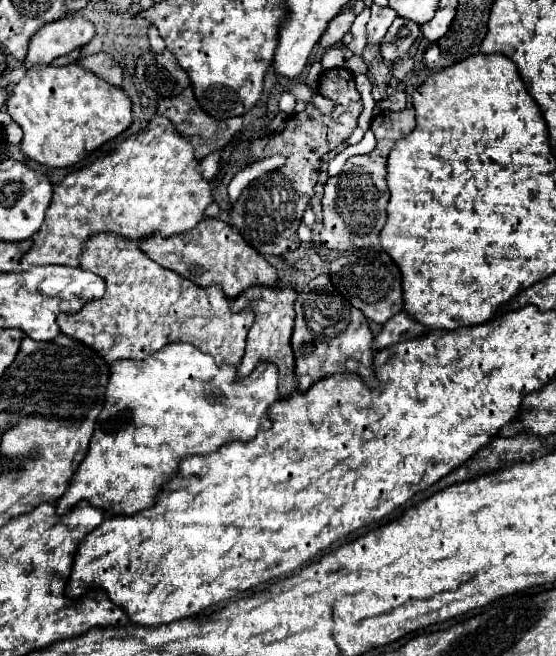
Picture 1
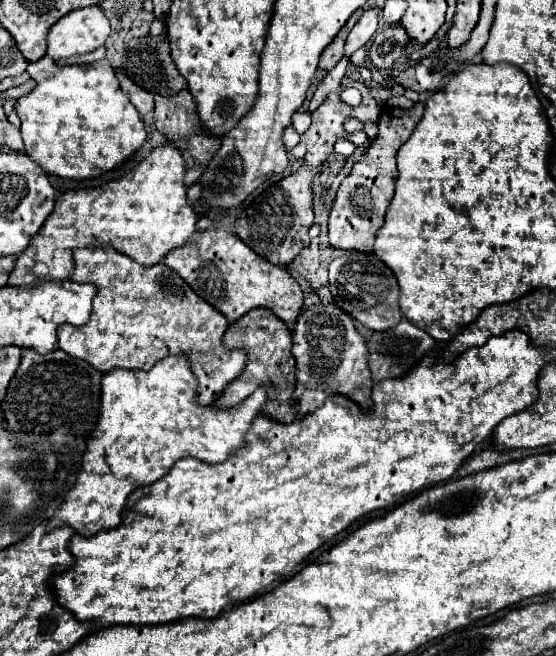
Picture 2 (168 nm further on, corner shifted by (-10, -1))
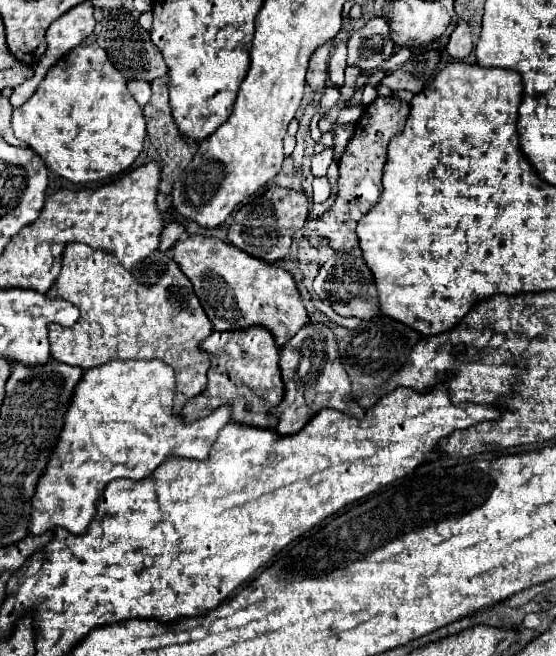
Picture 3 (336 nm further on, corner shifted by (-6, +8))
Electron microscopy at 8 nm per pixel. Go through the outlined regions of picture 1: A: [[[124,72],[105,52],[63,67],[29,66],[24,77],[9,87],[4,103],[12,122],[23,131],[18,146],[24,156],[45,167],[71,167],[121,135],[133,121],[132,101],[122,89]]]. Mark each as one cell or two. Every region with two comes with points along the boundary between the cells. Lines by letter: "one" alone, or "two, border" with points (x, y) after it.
A: two, border (77, 62), (100, 78), (121, 88)

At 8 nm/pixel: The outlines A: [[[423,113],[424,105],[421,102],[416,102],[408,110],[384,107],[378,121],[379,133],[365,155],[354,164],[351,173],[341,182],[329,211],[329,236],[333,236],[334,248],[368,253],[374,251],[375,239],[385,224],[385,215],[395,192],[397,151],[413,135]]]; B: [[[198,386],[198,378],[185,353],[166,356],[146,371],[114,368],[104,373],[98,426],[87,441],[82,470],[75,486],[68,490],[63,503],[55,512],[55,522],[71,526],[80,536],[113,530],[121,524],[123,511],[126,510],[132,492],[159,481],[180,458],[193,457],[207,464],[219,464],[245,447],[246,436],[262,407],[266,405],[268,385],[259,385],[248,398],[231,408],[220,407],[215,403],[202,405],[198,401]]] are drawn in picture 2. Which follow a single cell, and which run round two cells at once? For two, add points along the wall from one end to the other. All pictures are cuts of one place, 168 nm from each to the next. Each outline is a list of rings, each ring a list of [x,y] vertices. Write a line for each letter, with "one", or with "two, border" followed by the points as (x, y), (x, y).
A: one
B: one

